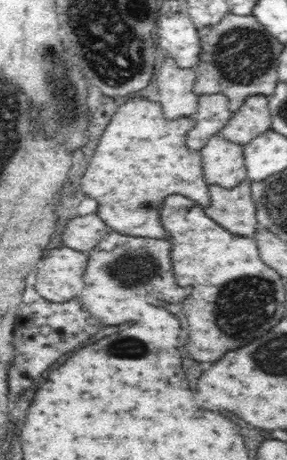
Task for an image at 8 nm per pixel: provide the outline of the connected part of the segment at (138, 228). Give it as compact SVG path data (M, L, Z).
M142 98L122 104L106 126L100 144L84 172L82 192L98 200L98 216L116 232L142 238L168 238L160 224L160 208L166 196L182 194L202 206L210 204L200 154L186 146L193 116L166 120L162 106Z

